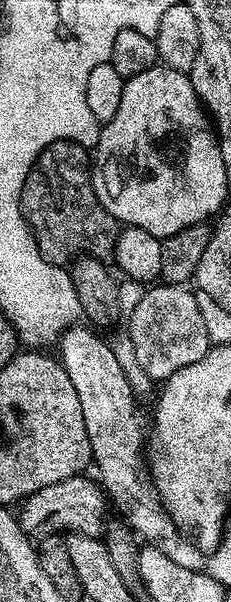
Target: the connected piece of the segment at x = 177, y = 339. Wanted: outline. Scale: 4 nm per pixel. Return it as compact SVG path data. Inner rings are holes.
M155 283L143 291L136 310L128 313L130 345L136 354L136 362L140 362L140 370L144 370L144 374L148 374L151 381L165 382L169 376L176 374L176 370L192 366L192 362L200 362L200 358L204 358L204 354L208 354L212 346L212 335L204 328L204 320L200 316L195 293L188 289L190 288L181 284Z

